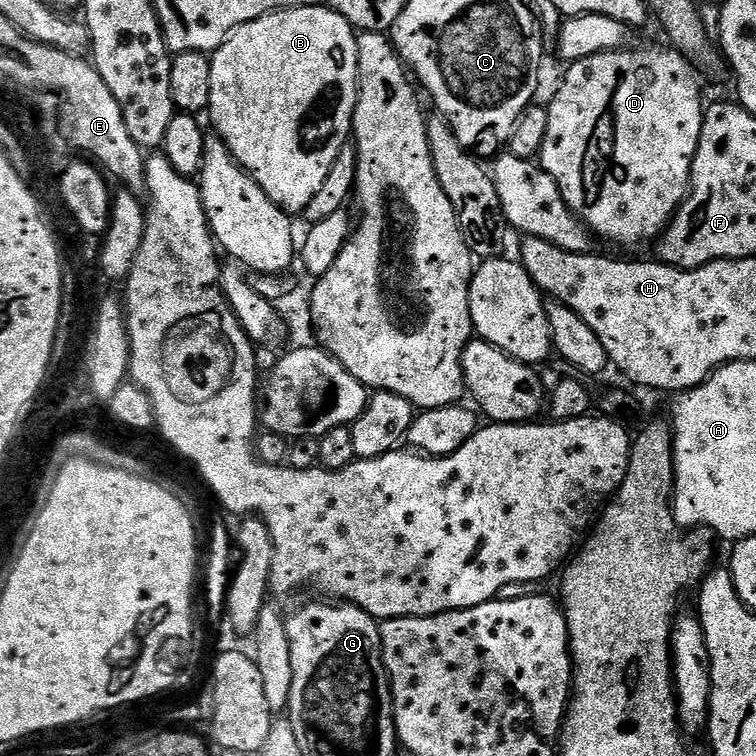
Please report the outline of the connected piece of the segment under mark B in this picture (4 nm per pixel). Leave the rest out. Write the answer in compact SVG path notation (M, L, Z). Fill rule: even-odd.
M327 6L315 8L285 8L267 12L262 18L246 22L229 36L222 47L211 53L212 69L210 70L210 102L206 116L212 119L211 131L219 136L220 141L230 150L230 154L238 161L241 168L262 186L267 196L289 214L302 214L306 206L310 206L310 198L322 190L322 182L326 182L326 174L330 174L330 166L338 158L338 154L349 143L352 136L352 119L356 109L356 89L358 87L358 50L356 49L357 33L346 18L333 12Z

